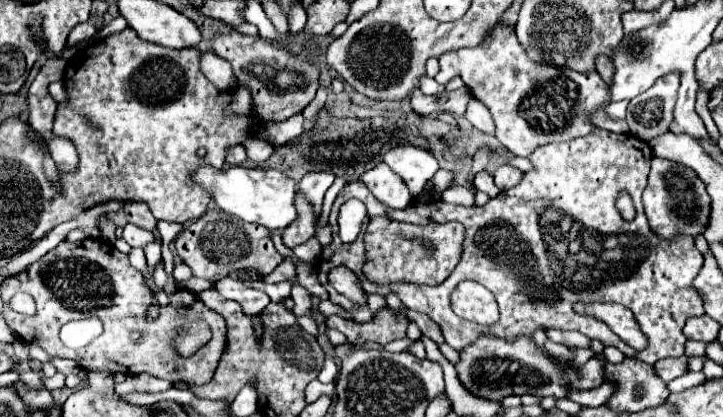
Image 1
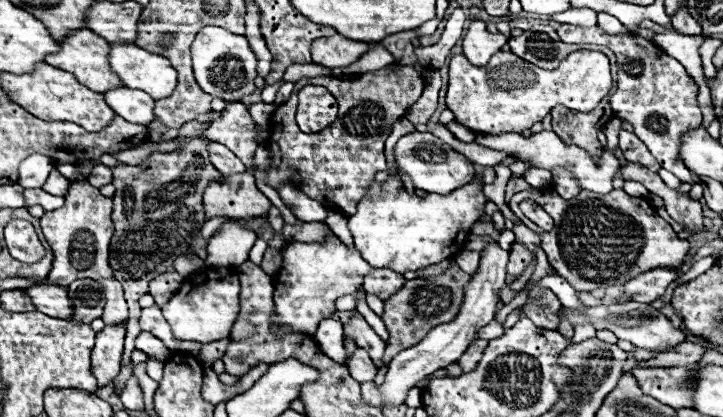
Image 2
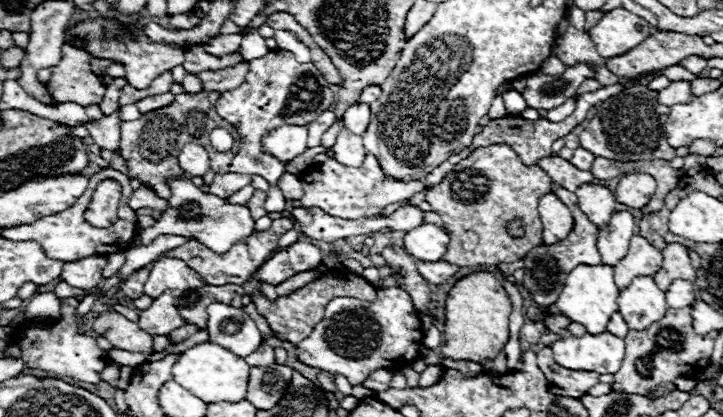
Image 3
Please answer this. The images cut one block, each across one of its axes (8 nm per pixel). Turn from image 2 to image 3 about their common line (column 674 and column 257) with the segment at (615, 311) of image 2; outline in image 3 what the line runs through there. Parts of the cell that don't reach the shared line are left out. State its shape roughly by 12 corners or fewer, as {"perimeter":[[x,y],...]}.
{"perimeter":[[218,302],[208,306],[210,342],[240,358],[262,342],[254,320]]}

